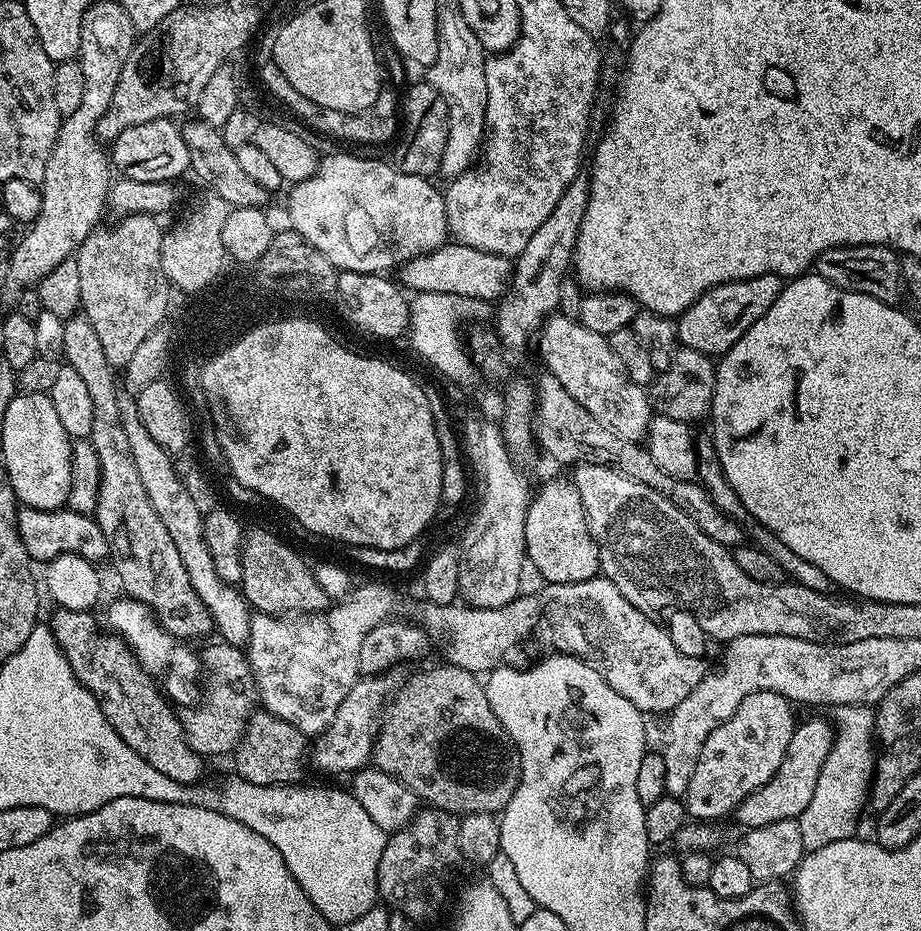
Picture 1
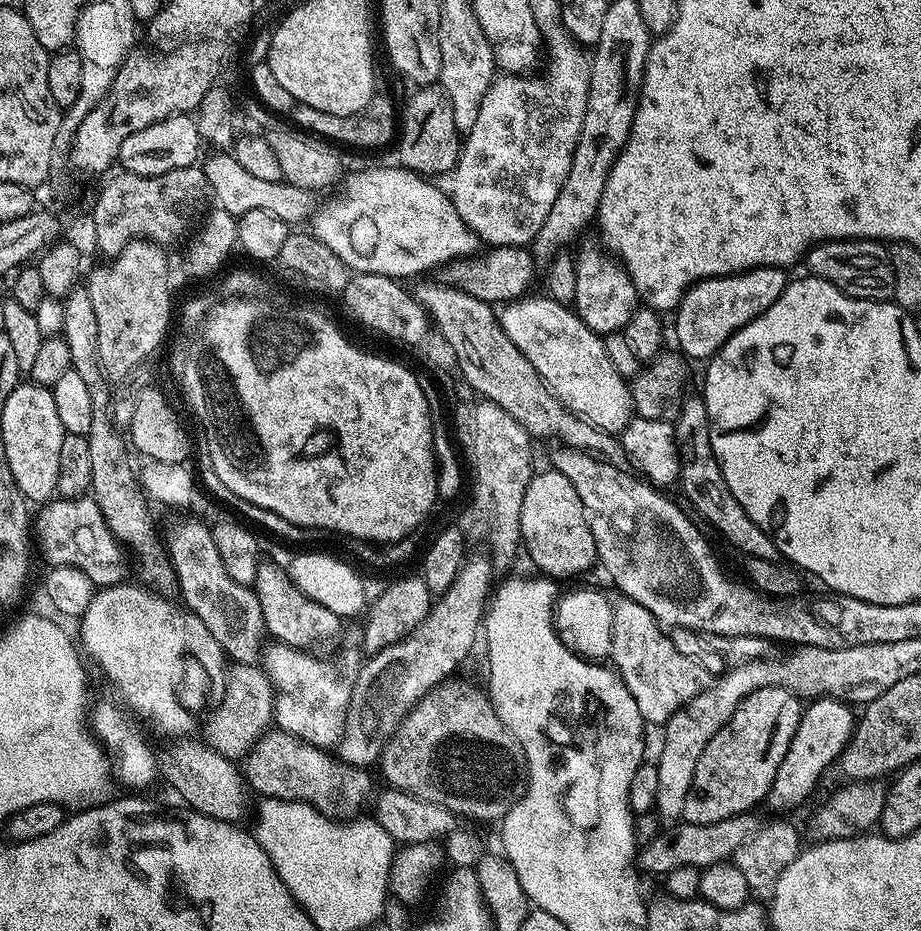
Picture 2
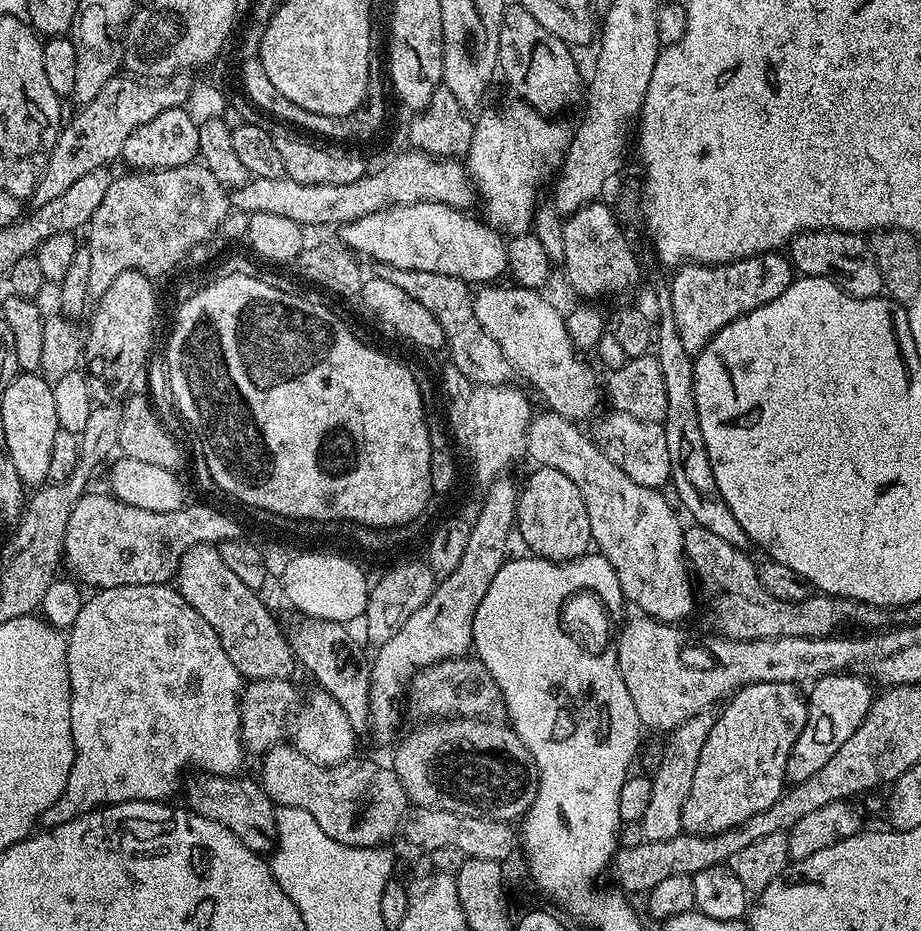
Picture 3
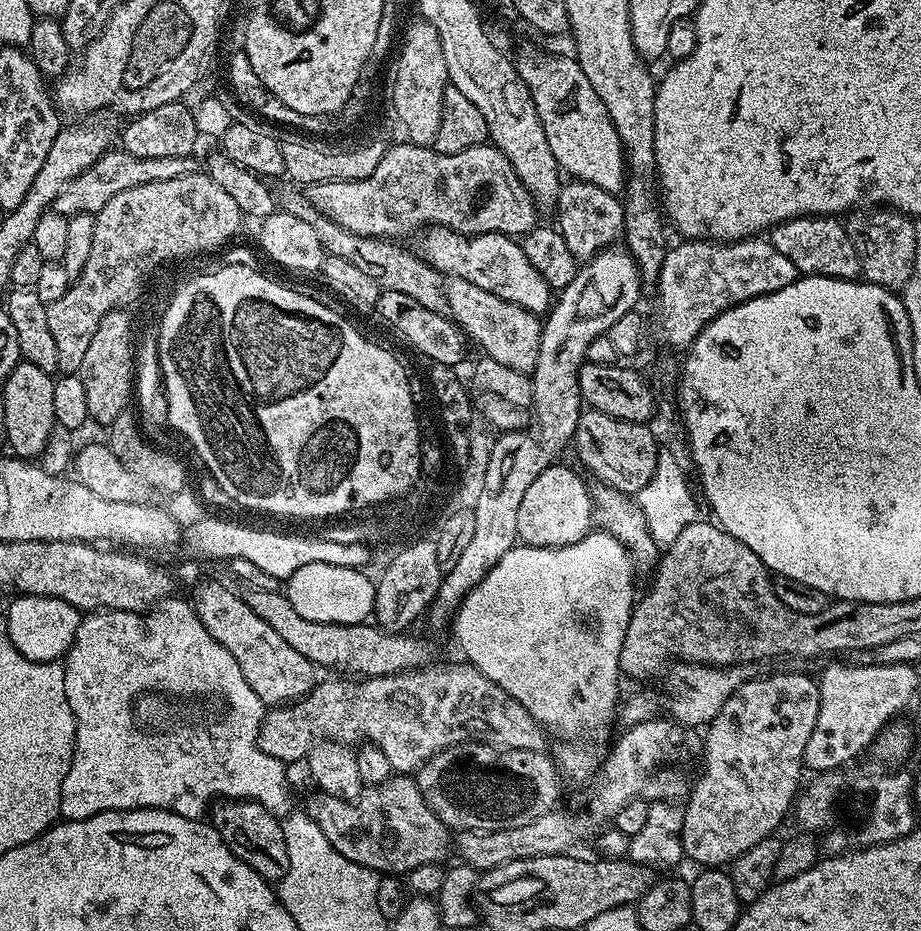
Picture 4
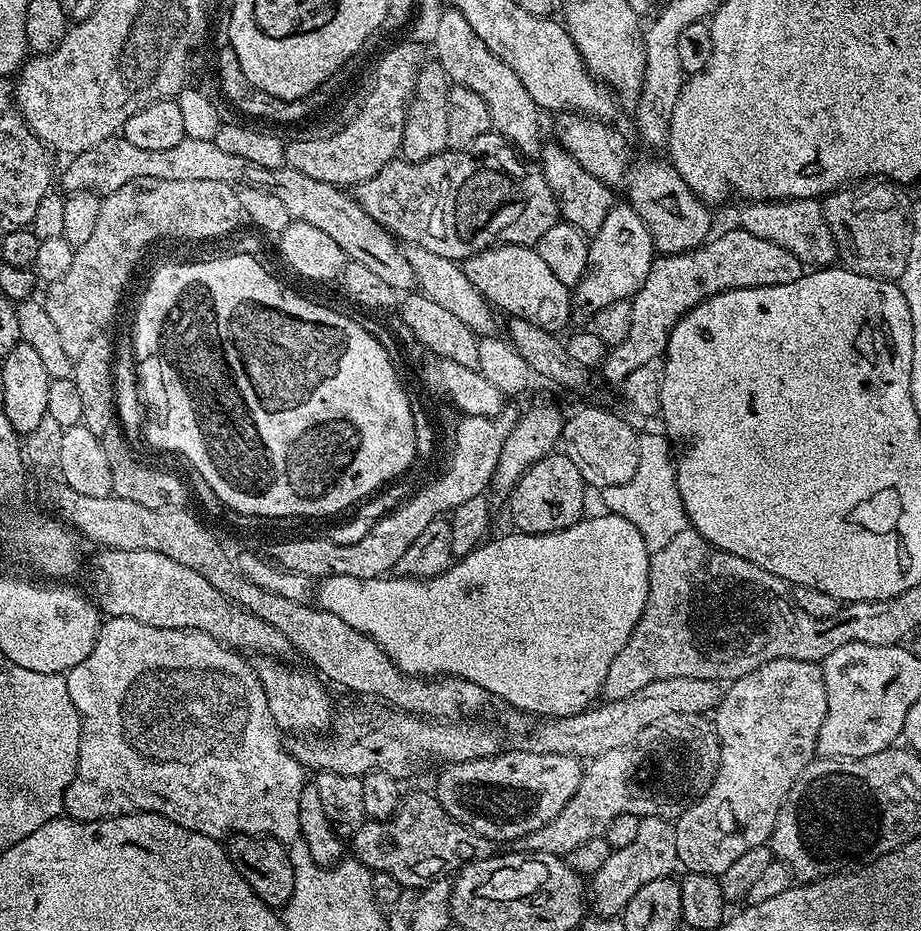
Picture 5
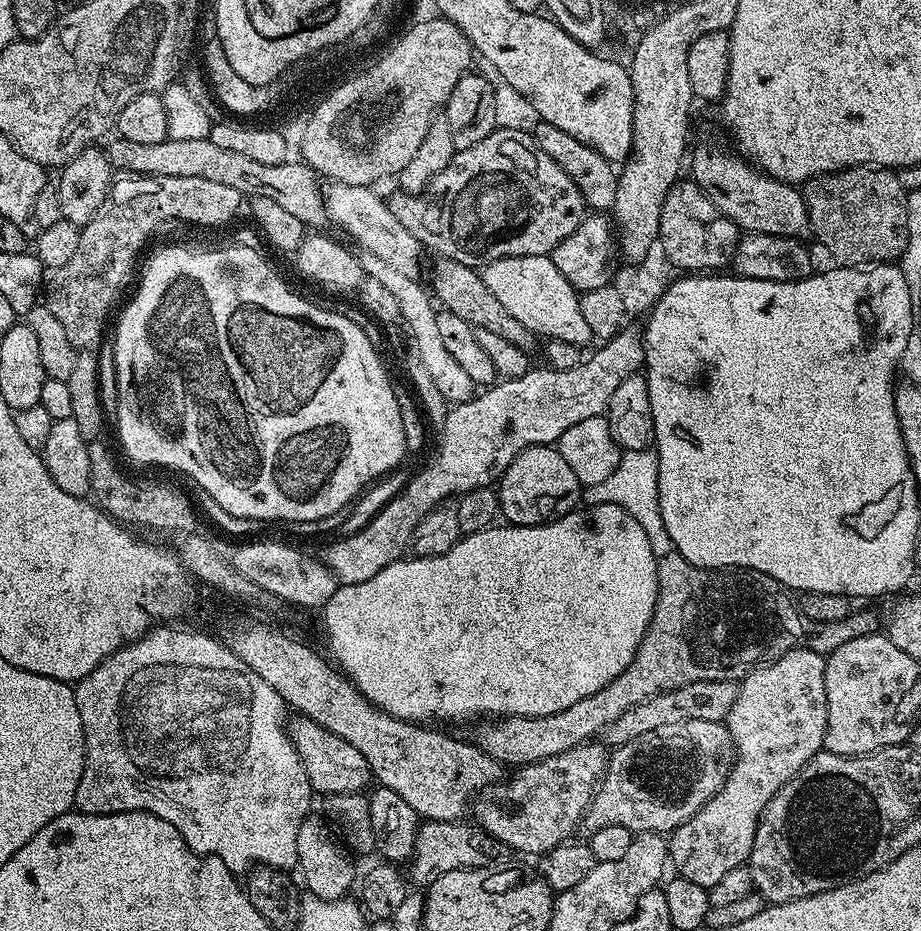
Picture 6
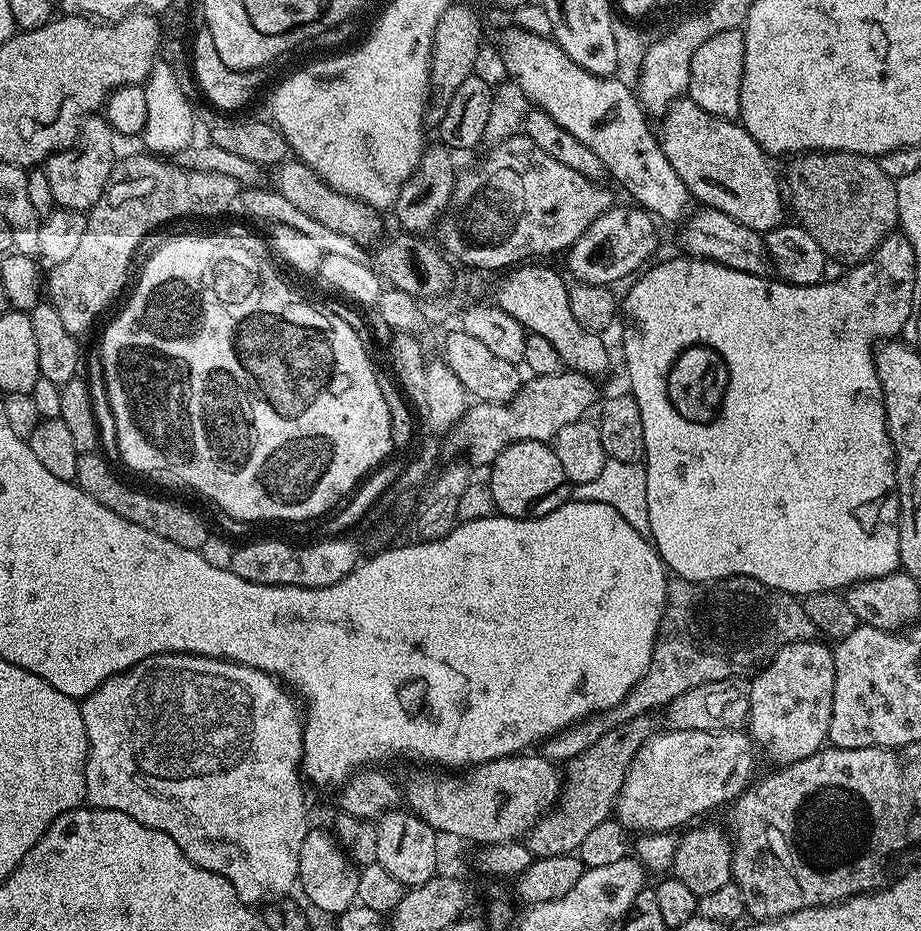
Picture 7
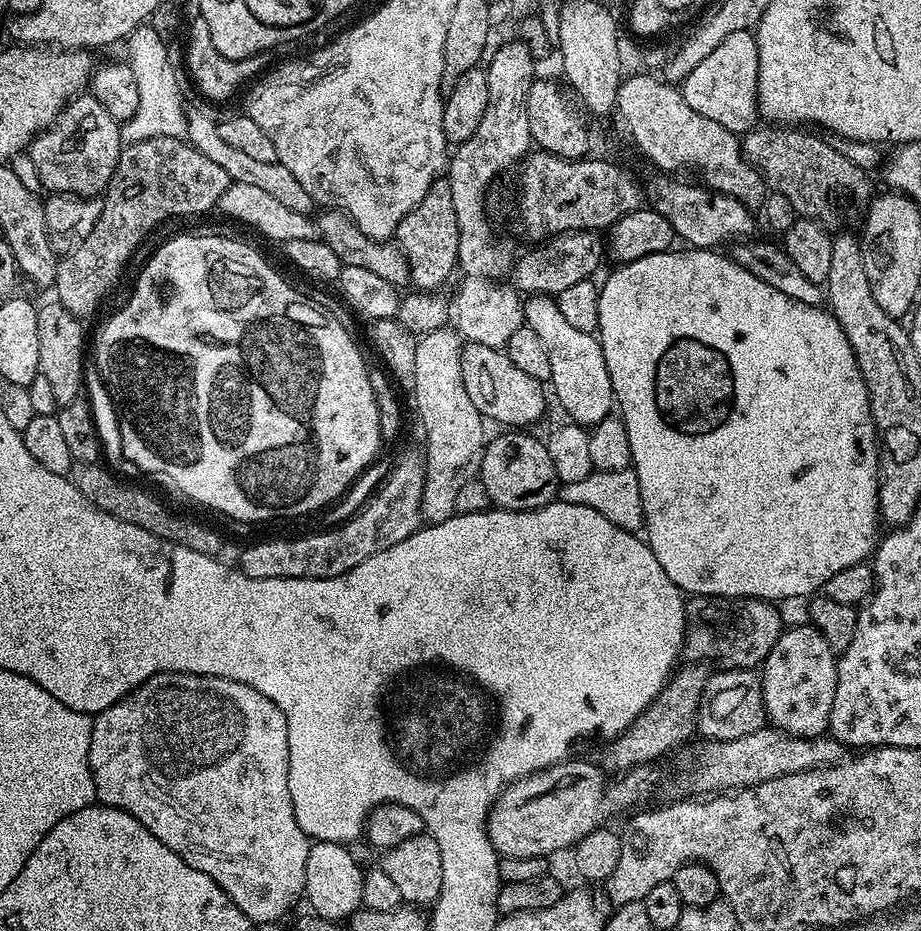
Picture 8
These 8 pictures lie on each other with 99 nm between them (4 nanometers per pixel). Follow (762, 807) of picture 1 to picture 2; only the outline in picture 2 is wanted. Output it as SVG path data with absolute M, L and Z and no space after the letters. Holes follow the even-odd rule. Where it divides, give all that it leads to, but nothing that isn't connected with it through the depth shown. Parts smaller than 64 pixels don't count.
M825 696L813 699L809 704L812 705L803 709L798 730L794 730L794 738L790 742L790 750L786 750L786 758L782 758L782 766L778 766L778 774L772 783L770 804L776 808L798 807L815 790L824 771L839 761L845 746L852 739L854 712L845 701L835 696Z

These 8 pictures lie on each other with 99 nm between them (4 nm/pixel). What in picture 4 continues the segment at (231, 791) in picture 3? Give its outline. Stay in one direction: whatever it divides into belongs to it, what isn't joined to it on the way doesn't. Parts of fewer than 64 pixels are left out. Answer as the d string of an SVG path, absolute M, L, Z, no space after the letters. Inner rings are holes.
M217 799L210 808L210 823L218 830L218 834L228 843L228 848L250 870L254 870L261 878L269 882L278 882L286 874L290 866L290 854L286 854L286 842L284 841L284 826L281 817L275 816L266 806L262 806L257 800L225 800Z

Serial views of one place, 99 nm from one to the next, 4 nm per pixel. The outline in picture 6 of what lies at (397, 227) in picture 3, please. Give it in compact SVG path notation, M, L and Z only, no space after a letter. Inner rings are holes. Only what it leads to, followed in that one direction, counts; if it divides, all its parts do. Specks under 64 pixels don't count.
M551 255L498 258L485 266L482 275L490 294L494 294L509 314L518 318L518 322L522 322L526 330L535 332L537 337L565 340L581 346L593 343L590 326L586 326L586 318L582 318L581 293L562 278Z

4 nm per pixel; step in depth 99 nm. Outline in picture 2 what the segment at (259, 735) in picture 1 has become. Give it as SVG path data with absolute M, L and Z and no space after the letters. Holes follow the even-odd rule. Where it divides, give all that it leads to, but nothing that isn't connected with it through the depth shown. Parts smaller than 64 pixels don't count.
M279 730L265 732L264 737L248 753L246 763L248 763L246 779L253 793L261 792L259 795L269 800L297 800L303 804L309 804L333 822L355 821L363 813L360 811L367 806L368 799L372 800L374 796L371 771L368 768L347 764L345 760L340 759L339 755L315 748L314 745L288 732Z

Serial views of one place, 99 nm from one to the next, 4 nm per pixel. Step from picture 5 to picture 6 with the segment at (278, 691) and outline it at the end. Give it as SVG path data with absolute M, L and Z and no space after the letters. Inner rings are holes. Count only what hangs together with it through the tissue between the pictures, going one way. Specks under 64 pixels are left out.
M300 714L294 719L297 720L287 721L286 731L288 737L292 739L292 745L298 750L313 793L324 796L333 796L343 792L363 793L373 783L374 777L366 758L362 758L362 754L358 754L358 750L354 750L354 746L350 746L342 738L338 738L338 734L320 726L309 716Z

